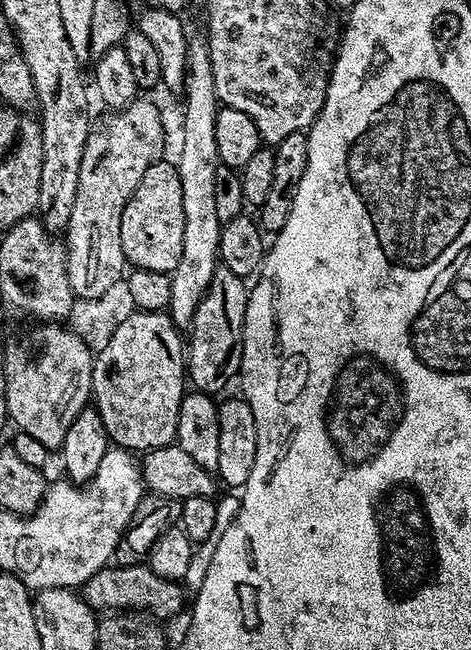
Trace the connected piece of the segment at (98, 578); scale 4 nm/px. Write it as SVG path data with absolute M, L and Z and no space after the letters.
M147 563L121 564L98 570L98 574L82 585L82 595L85 602L100 614L134 611L145 613L153 620L167 622L184 608L184 586L181 581L167 580L154 574Z

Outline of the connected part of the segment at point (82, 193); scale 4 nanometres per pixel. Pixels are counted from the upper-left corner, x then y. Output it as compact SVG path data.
M137 98L125 108L112 110L88 130L86 150L82 150L82 170L78 170L78 195L74 197L74 210L66 229L68 261L66 274L70 278L72 295L82 299L98 299L113 291L125 275L126 261L122 250L122 214L130 202L135 188L152 163L161 159L164 153L164 120L160 112L148 100Z

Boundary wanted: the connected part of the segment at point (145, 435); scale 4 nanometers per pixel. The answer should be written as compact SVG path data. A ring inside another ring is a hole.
M134 311L118 324L106 348L95 353L92 362L91 399L113 445L143 454L151 448L165 448L167 444L173 443L178 430L178 406L182 406L185 391L186 344L182 339L181 329L177 328L167 311Z

